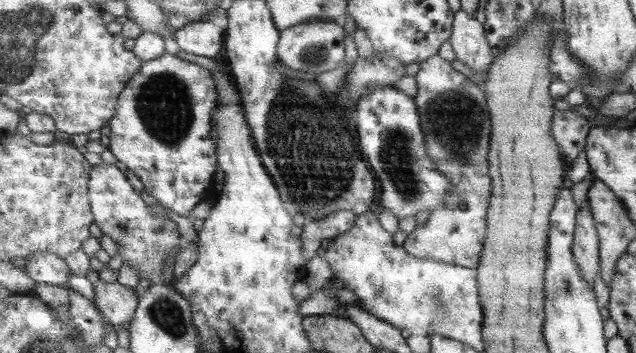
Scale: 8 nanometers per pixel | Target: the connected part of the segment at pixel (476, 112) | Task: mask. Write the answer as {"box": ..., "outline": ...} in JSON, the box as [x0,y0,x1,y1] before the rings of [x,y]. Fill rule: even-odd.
{"box":[404,55,493,268],"outline":[[[439,55],[421,63],[421,69],[415,76],[419,84],[419,94],[415,98],[421,121],[427,138],[429,155],[437,164],[437,169],[451,178],[451,202],[430,212],[430,217],[405,240],[404,247],[414,258],[433,258],[440,262],[454,263],[456,266],[478,268],[481,263],[481,252],[485,249],[487,222],[490,199],[493,191],[493,180],[489,169],[489,150],[491,147],[492,125],[488,100],[483,87],[474,84],[469,76],[457,72],[450,61]]]}

